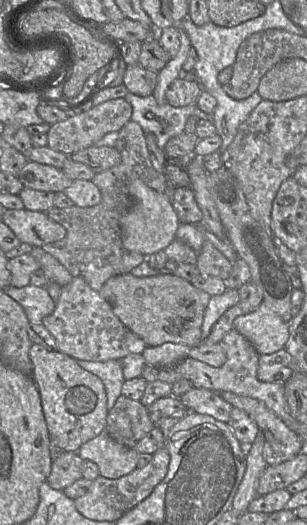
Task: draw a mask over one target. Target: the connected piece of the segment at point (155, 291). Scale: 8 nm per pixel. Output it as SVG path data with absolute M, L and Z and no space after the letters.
M126 273L110 277L99 293L110 304L119 320L130 331L142 338L148 347L159 346L167 342L194 347L203 342L201 328L211 296L205 291L196 288L190 281L175 274L137 277L131 273Z

